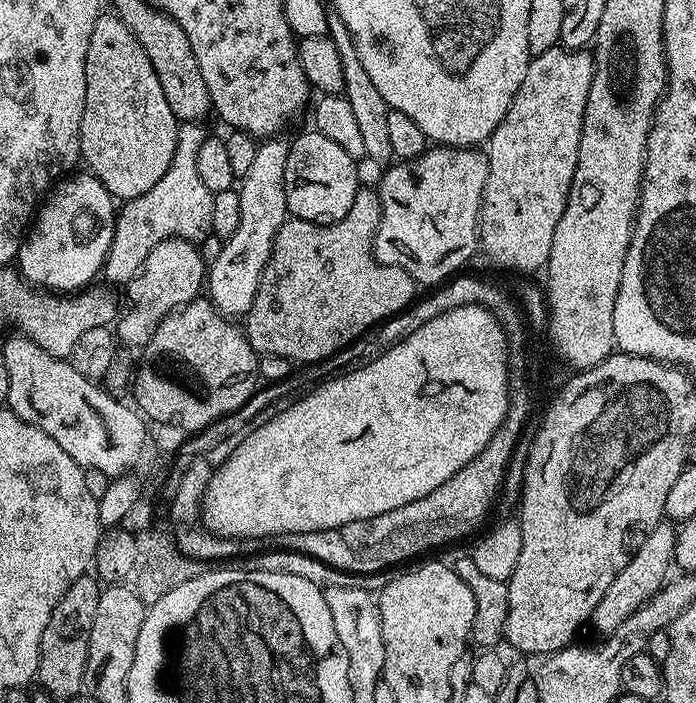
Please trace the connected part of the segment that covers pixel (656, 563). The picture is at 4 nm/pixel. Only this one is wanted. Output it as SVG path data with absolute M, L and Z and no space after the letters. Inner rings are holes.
M661 522L654 530L650 530L644 535L644 540L636 548L630 562L626 562L626 566L622 566L622 570L618 570L614 582L610 582L606 594L602 594L602 602L598 602L598 606L592 611L591 627L596 627L600 634L607 634L618 629L618 626L630 614L634 614L665 585L670 576L668 567L671 569L674 564L676 534L677 529L671 523Z

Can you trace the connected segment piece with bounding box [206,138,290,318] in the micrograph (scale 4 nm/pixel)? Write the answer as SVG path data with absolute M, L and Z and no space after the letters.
M268 138L257 147L250 174L239 181L238 191L242 202L242 219L238 230L219 245L217 254L206 268L206 296L225 318L247 317L262 278L266 262L272 253L274 238L278 230L289 219L286 202L286 158L288 157L287 139Z

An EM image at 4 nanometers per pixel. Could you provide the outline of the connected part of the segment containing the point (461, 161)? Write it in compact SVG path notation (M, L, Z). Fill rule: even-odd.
M432 146L416 160L393 163L383 172L384 177L378 183L382 218L374 245L376 261L406 270L417 285L443 285L449 278L455 277L461 271L459 268L478 252L480 207L488 177L487 155L480 150Z

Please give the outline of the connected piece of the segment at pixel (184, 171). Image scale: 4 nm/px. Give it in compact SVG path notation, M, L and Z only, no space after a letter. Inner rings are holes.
M200 122L181 123L174 158L166 174L162 174L162 178L158 178L158 182L154 182L146 194L138 194L138 198L125 200L119 205L110 250L104 259L103 279L108 279L112 284L127 286L138 274L142 262L146 262L146 254L150 254L158 242L166 242L170 238L193 242L209 239L214 194L206 190L202 178L198 178L198 146L202 146L206 139L204 127Z

